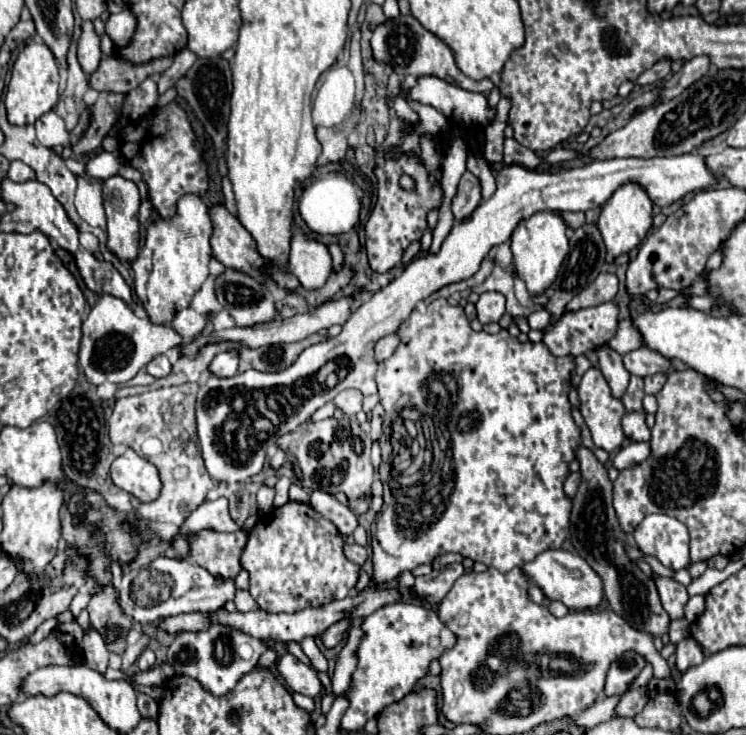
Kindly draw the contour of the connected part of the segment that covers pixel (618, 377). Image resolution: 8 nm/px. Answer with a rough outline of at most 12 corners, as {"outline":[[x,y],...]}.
{"outline":[[603,345],[597,349],[599,369],[613,397],[621,399],[629,373],[621,355]]}

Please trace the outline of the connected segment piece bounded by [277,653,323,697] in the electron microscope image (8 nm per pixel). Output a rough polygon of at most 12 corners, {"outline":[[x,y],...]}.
{"outline":[[291,653],[277,663],[287,685],[307,697],[323,691],[317,669]]}

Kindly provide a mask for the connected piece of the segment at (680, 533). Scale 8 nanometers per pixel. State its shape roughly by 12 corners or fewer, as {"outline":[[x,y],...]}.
{"outline":[[647,515],[637,547],[679,571],[691,565],[687,527]]}

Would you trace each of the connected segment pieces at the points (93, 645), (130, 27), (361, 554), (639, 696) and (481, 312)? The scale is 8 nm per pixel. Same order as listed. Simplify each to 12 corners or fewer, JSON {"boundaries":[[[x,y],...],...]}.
{"boundaries":[[[85,633],[83,663],[105,675],[109,663],[101,635]],[[129,9],[109,15],[107,35],[123,49],[133,41],[135,19]],[[345,545],[349,561],[363,565],[369,559],[367,547]],[[647,687],[631,689],[615,707],[617,717],[633,719],[645,705]],[[483,293],[477,319],[499,323],[505,315],[501,293]]]}

